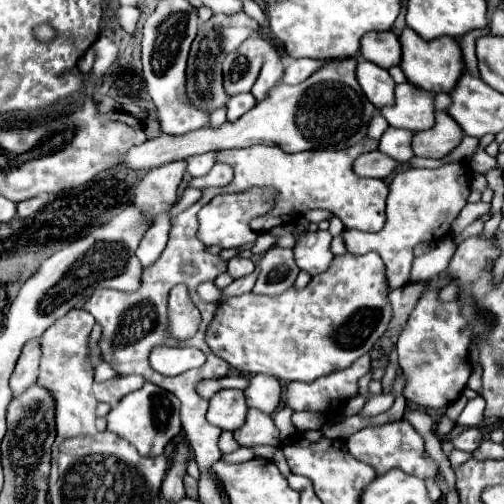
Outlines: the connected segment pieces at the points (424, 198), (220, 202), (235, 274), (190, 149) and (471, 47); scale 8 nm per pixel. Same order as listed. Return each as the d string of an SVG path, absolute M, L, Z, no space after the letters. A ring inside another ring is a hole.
M453 161L437 169L397 171L397 175L389 185L385 227L379 233L345 231L343 237L347 251L353 255L365 255L369 251L379 253L379 257L385 263L385 283L389 291L407 285L411 279L415 245L425 241L435 241L451 231L451 223L467 203L471 177L473 171L463 161Z
M255 187L255 189L243 191L243 193L225 193L225 195L213 197L199 211L199 231L197 231L197 237L205 245L219 245L221 249L253 243L257 239L257 233L251 231L249 223L251 223L251 219L269 213L273 209L273 205L275 205L275 197L277 197L277 193L271 187Z
M233 257L233 259L229 259L229 275L233 277L233 279L239 279L239 277L243 277L243 275L247 275L247 273L251 273L255 269L255 263L251 261L251 259L245 259L245 257Z
M357 59L329 61L323 69L313 73L299 85L275 85L267 99L259 101L237 121L227 121L221 127L203 127L183 135L159 135L149 139L125 155L121 161L129 169L153 169L175 159L201 155L219 149L251 147L251 145L277 145L287 153L311 151L311 149L347 149L357 145L365 135L369 121L375 115L375 105L367 101L357 79Z
M490 26L484 29L473 30L465 34L460 42L463 59L468 72L478 75L478 60L475 53L476 40L490 32Z

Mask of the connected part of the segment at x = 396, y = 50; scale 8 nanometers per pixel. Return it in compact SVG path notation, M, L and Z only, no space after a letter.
M393 31L383 33L367 33L361 39L361 57L389 69L393 65L399 65L401 61L401 45Z

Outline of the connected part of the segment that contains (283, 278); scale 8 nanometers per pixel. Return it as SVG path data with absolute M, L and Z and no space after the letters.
M271 247L261 259L259 259L261 273L257 277L257 283L253 287L255 293L265 295L279 295L285 289L289 289L295 283L295 277L299 273L299 267L295 265L291 249L283 247Z

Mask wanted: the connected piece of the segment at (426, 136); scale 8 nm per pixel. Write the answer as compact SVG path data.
M435 111L435 125L431 129L413 133L413 153L417 157L443 159L449 155L461 141L463 131L445 111Z

